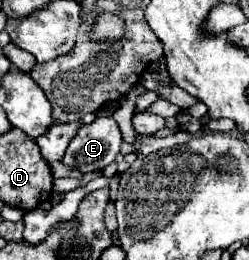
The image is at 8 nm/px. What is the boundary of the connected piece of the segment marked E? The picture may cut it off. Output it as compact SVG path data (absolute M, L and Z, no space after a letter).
M111 117L83 125L71 139L61 163L81 173L105 169L121 149L121 131Z

